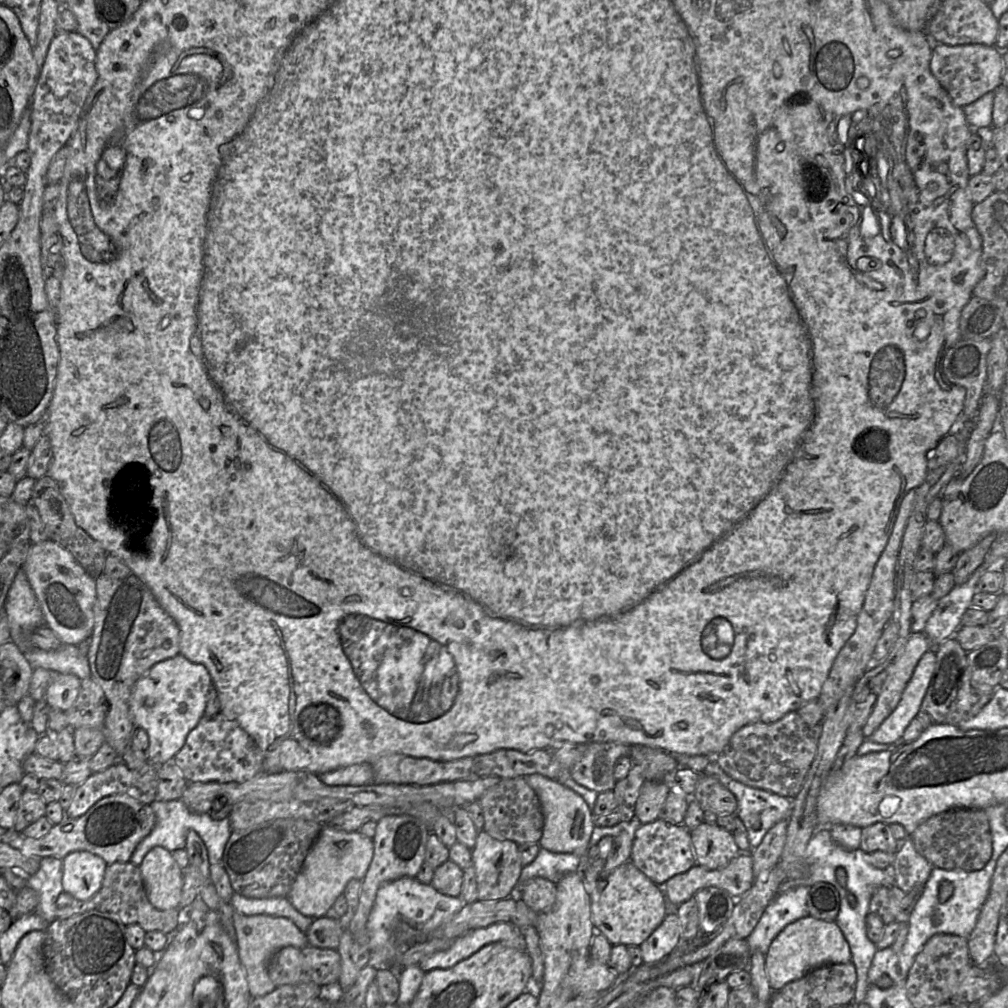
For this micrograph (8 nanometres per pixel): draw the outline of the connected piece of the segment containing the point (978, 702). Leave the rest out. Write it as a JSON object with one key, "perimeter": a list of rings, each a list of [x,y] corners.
{"perimeter":[[[950,637],[934,646],[934,652],[935,670],[917,717],[925,728],[935,724],[959,726],[960,723],[976,716],[990,701],[993,692],[980,692],[972,685],[967,652],[955,637]]]}

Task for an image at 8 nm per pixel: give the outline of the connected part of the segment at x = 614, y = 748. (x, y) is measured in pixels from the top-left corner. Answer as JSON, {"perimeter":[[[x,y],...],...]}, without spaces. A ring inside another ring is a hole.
{"perimeter":[[[618,742],[588,743],[581,759],[570,768],[570,777],[597,793],[613,791],[617,781],[615,764],[620,757],[630,755],[632,749],[633,745]]]}

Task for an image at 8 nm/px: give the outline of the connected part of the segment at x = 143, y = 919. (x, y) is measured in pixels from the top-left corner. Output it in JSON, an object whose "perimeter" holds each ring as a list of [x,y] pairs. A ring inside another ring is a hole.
{"perimeter":[[[130,862],[107,864],[100,889],[88,900],[78,900],[64,891],[57,897],[57,919],[69,918],[88,911],[109,912],[118,916],[126,926],[138,924],[146,932],[155,930],[166,935],[174,934],[182,925],[181,909],[159,910],[150,903],[140,868]]]}

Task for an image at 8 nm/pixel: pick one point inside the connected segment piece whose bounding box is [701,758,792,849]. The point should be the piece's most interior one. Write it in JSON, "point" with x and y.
{"point":[771,808]}

